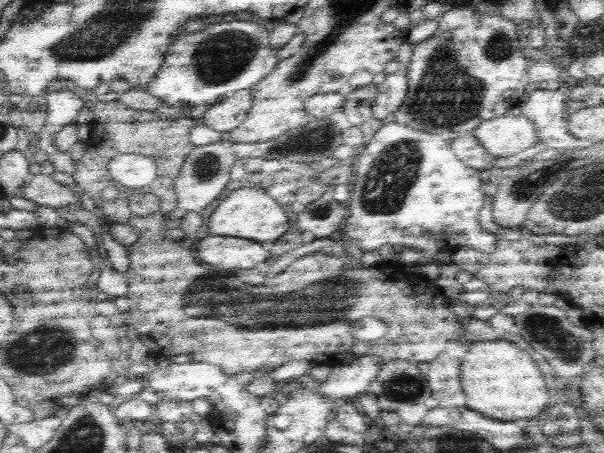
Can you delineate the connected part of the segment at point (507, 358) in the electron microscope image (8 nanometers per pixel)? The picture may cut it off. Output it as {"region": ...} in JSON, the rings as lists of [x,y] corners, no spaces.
{"region":[[[475,342],[461,366],[461,386],[471,410],[495,420],[511,422],[519,418],[535,418],[545,410],[551,394],[549,390],[553,389],[552,384],[545,384],[541,374],[531,354],[519,350],[513,342]]]}

